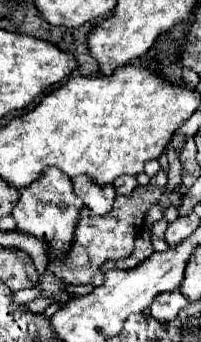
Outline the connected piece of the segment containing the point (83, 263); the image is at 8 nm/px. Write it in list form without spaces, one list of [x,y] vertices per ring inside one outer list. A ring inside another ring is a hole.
[[[138,185],[134,189],[134,193],[130,195],[118,195],[114,201],[114,207],[108,215],[98,217],[94,213],[90,213],[90,209],[82,207],[80,211],[80,219],[78,225],[74,229],[74,241],[70,245],[70,249],[66,253],[54,253],[50,257],[50,271],[60,277],[64,283],[76,283],[76,285],[88,285],[88,281],[92,279],[92,275],[100,269],[100,265],[104,261],[116,261],[116,259],[124,259],[130,257],[132,249],[134,249],[134,239],[138,229],[144,223],[144,217],[148,213],[150,207],[160,205],[162,209],[168,207],[176,207],[182,203],[180,195],[176,193],[166,193],[164,189],[158,189],[154,185]]]

